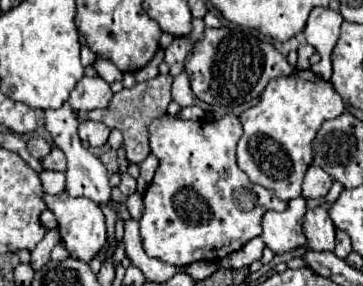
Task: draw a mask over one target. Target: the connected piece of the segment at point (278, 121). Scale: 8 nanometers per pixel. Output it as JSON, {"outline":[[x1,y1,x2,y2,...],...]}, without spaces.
{"outline":[[296,71,288,77,272,79,260,101,240,113,244,133,238,141,238,167,252,183,274,191,284,201,300,197,304,173,312,163,312,139,326,119,342,115,344,109,344,101,334,87,312,71]]}

